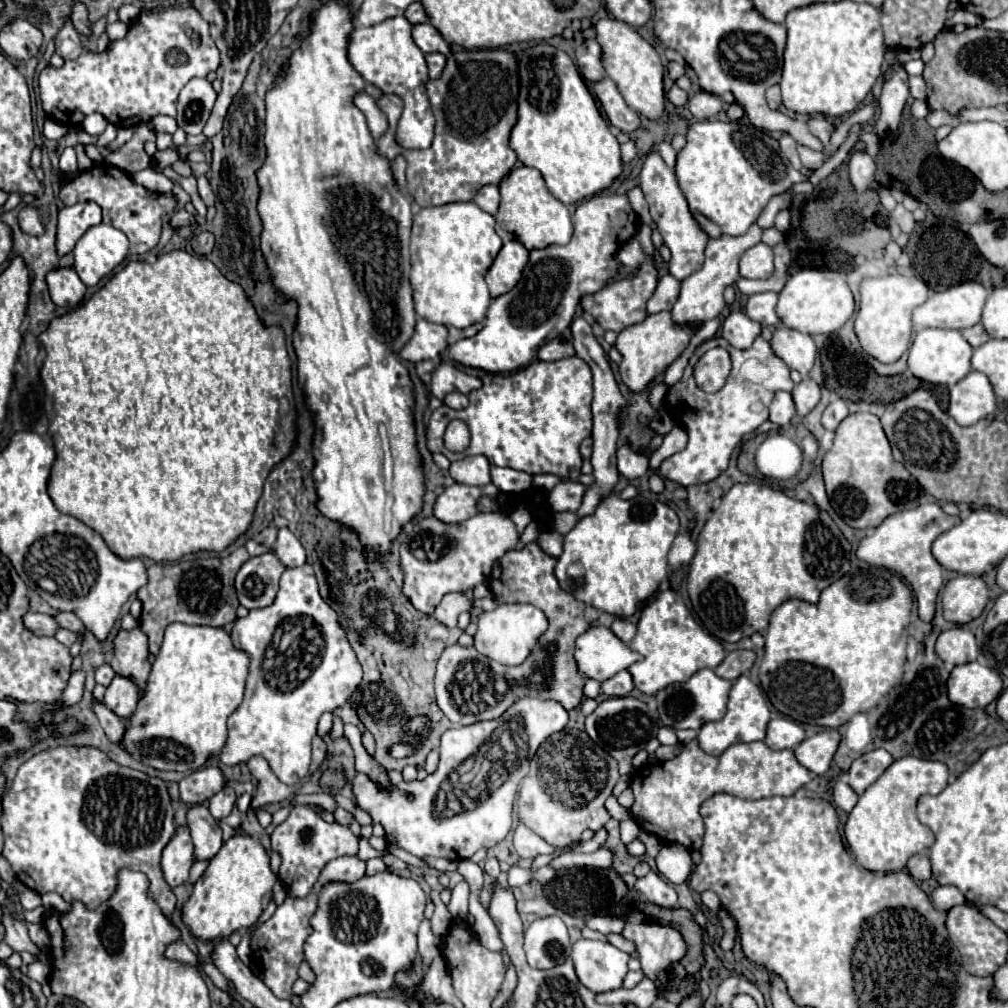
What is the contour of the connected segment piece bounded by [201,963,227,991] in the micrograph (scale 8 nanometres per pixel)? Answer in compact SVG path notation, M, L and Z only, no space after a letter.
M201 963L201 967L203 967L203 971L211 977L211 981L213 981L219 989L227 991L227 979L221 975L221 971L219 971L213 963Z

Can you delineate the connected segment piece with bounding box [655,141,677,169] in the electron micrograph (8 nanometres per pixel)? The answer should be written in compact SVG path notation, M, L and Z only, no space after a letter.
M664 141L661 143L661 145L657 145L657 147L655 147L655 149L657 149L657 151L659 151L659 155L661 155L661 157L663 158L665 163L671 169L674 169L675 164L676 164L677 153L672 148L671 144Z

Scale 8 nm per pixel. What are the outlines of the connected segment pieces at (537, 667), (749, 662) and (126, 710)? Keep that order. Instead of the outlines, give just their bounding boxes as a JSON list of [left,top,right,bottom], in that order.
[[435,541,589,725],[715,651,755,681],[103,673,139,719]]

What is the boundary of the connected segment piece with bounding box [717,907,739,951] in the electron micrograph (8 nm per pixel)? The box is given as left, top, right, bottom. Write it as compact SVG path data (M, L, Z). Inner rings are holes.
M721 907L719 913L717 913L719 921L721 921L721 927L723 927L723 937L721 937L721 947L723 951L731 951L737 937L739 937L739 931L735 927L735 919L731 919L731 915Z

